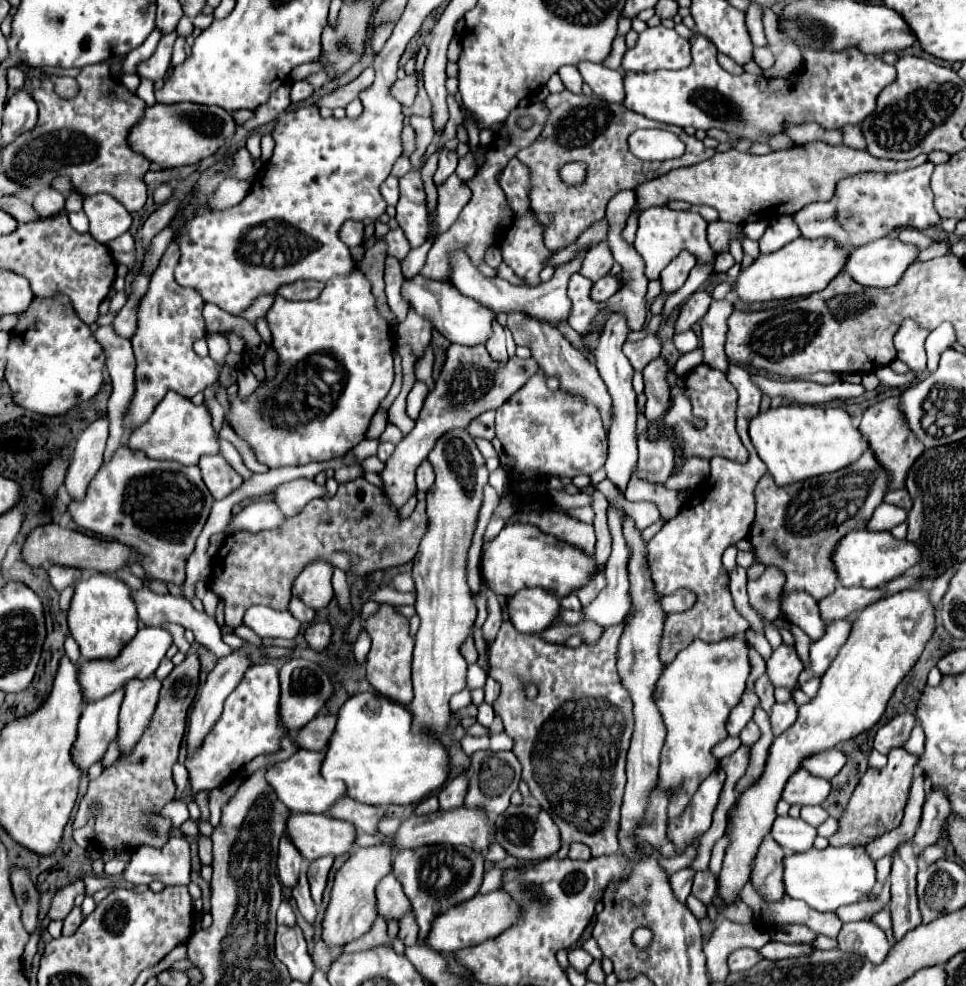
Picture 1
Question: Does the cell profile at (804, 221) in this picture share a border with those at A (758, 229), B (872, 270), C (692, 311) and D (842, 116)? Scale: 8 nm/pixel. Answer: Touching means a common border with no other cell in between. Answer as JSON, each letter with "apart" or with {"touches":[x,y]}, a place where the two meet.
{"A":"apart","B":{"touches":[869,242]},"C":"apart","D":"apart"}

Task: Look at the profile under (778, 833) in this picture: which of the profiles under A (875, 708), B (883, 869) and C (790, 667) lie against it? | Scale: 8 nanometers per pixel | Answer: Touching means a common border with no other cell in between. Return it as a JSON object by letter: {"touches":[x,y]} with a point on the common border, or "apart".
{"A":{"touches":[772,824]},"B":"apart","C":"apart"}

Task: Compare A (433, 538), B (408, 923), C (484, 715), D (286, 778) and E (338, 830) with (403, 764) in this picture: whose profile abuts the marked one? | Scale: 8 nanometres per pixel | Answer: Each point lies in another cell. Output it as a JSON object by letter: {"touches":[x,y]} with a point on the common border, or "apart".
{"A":{"touches":[413,722]},"B":"apart","C":"apart","D":{"touches":[331,779]},"E":"apart"}

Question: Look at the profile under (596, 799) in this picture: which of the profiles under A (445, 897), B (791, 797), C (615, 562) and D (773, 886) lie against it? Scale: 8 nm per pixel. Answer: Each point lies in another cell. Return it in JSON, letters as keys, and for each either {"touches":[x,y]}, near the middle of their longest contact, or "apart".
{"A":"apart","B":"apart","C":{"touches":[613,624]},"D":"apart"}

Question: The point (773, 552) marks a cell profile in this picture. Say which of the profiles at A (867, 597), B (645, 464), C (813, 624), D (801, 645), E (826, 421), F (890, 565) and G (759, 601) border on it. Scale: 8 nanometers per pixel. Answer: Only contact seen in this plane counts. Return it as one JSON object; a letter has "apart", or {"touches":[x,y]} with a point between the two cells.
{"A":{"touches":[829,594]},"B":"apart","C":{"touches":[804,592]},"D":"apart","E":{"touches":[814,476]},"F":{"touches":[835,549]},"G":{"touches":[782,572]}}

